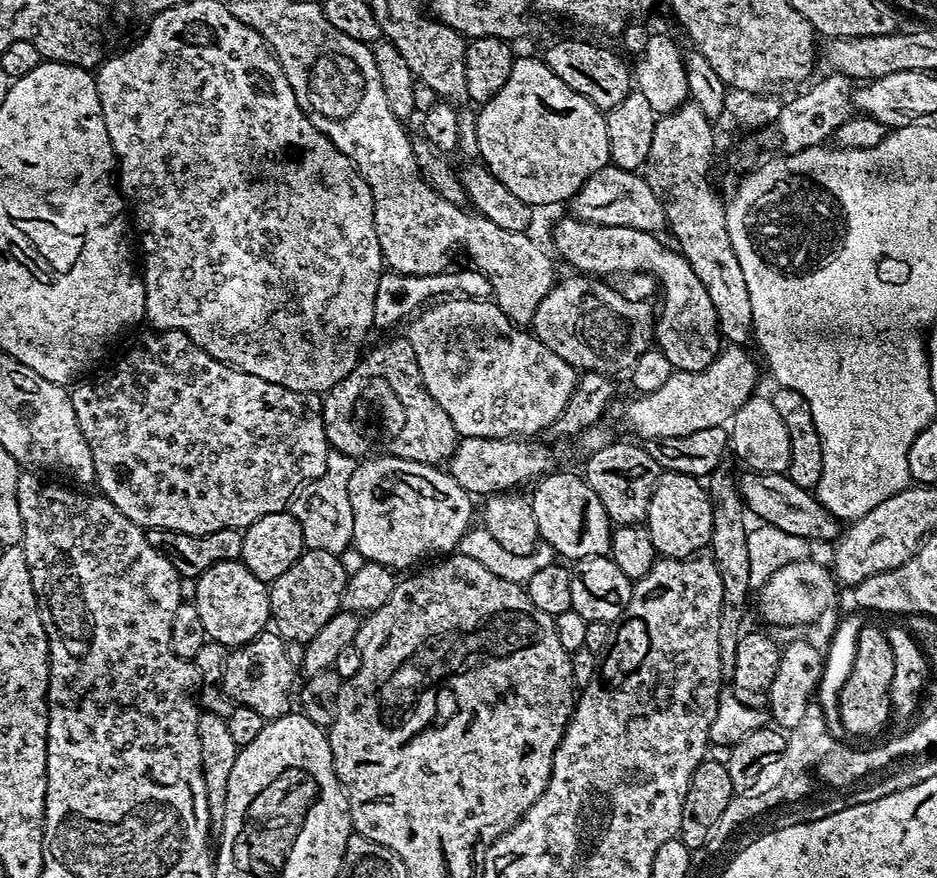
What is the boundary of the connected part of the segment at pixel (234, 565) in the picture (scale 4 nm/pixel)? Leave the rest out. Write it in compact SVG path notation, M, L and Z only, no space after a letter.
M240 560L218 562L210 566L196 580L197 592L194 603L206 626L209 641L224 644L228 650L241 648L269 627L272 607L268 597L269 585L254 578Z

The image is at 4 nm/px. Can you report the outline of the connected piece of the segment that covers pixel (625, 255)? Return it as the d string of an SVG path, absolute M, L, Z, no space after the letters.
M565 218L556 224L556 252L555 255L573 264L575 271L597 278L612 278L608 276L620 276L623 272L653 272L660 279L664 287L664 333L659 333L658 348L664 351L664 356L673 365L673 369L681 372L697 372L710 362L715 360L722 351L722 335L717 327L717 318L714 303L710 295L706 294L706 287L699 281L698 275L694 274L690 262L675 247L667 248L659 235L631 229L627 226L602 226L587 224L584 221L573 218Z

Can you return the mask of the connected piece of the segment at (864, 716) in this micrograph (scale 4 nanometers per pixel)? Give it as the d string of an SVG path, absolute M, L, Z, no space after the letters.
M865 626L858 634L857 654L846 684L840 692L842 724L849 737L872 736L888 724L893 715L890 702L890 682L894 678L894 650L890 650L888 633L882 627Z

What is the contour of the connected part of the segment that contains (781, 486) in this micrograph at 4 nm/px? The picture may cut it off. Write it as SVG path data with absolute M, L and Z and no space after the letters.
M745 471L745 476L739 477L740 496L744 502L744 507L753 516L756 515L757 521L763 522L769 528L777 528L779 532L786 534L794 534L798 538L815 542L815 540L835 541L842 531L841 521L830 514L830 510L826 510L826 506L822 506L822 502L809 489L795 485L794 482L783 472L780 473L755 473L753 471Z

